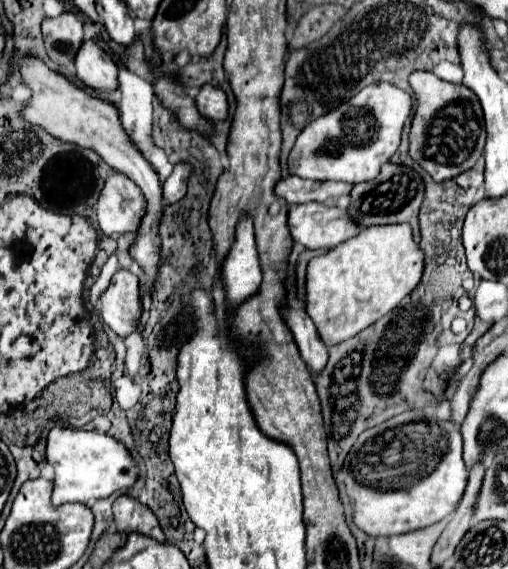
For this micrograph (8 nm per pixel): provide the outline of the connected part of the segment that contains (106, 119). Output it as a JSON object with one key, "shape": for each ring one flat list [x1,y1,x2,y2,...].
{"shape":[[32,54,22,58,20,76,22,76,22,82,28,86,28,90,32,92,30,100,22,108,24,122,40,126,42,130,48,130,48,134,52,134,54,138,60,138,62,142,72,142,76,146,96,150,96,154,100,154,100,158,104,158,108,166,124,172,142,190,146,208,144,208,140,226,136,230,136,238,130,246,130,256,138,262,140,272,142,272,140,274,140,300,144,306,150,298,148,290,152,290,152,278,156,278,156,262,160,262,160,254,156,254,156,250,160,250,158,226,160,226,160,214,164,210,164,198,162,198,162,184,158,180,158,172,146,160,142,150,134,144,134,140,122,126,118,108,114,104,98,96,92,96,84,88,78,88,64,74,48,68,42,58,32,56]]}

